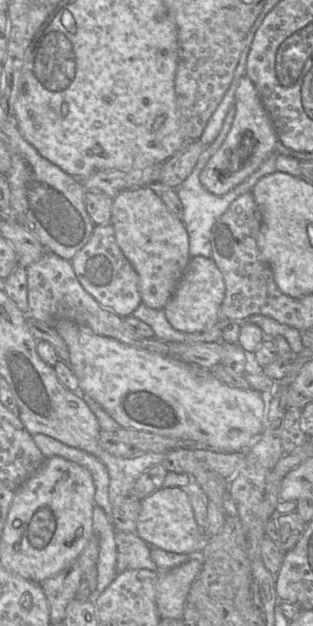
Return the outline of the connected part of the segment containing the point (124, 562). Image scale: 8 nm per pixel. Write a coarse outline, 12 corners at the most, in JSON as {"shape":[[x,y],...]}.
{"shape":[[116,529],[117,575],[159,570],[152,546],[137,533]]}

